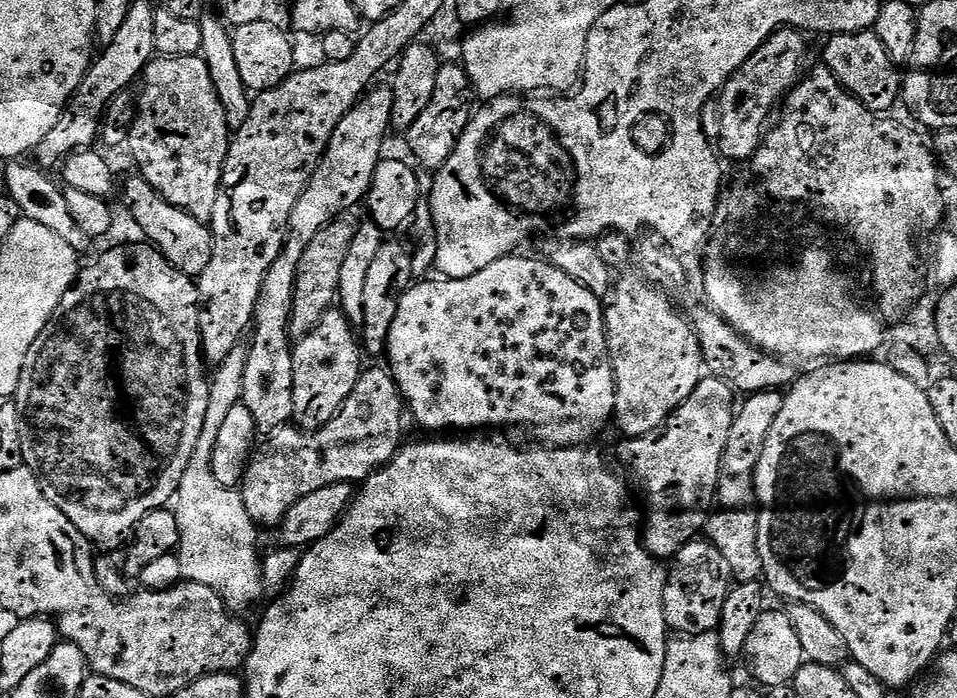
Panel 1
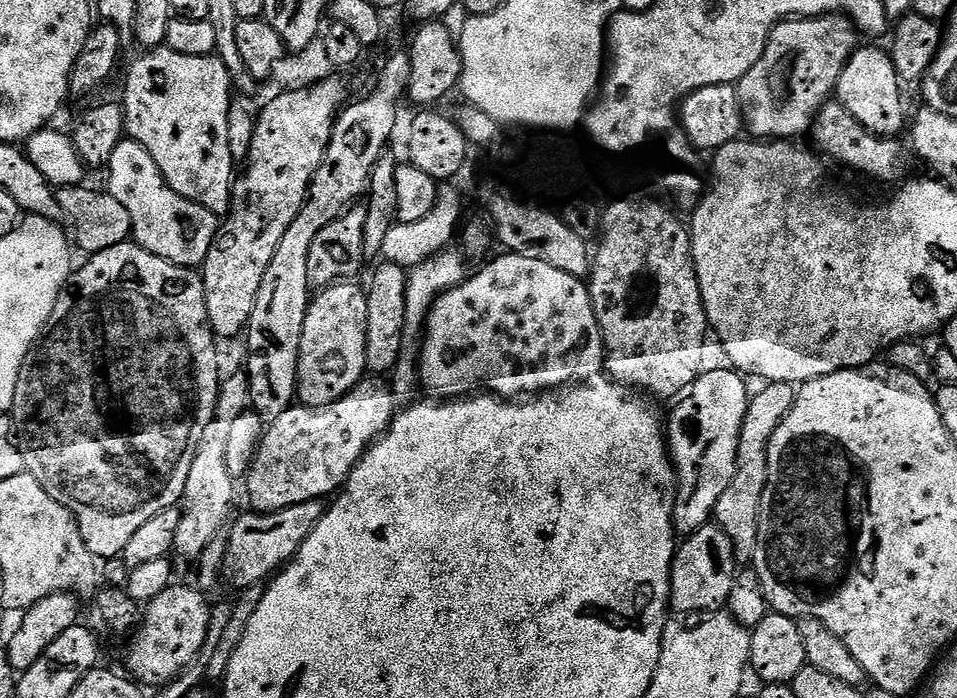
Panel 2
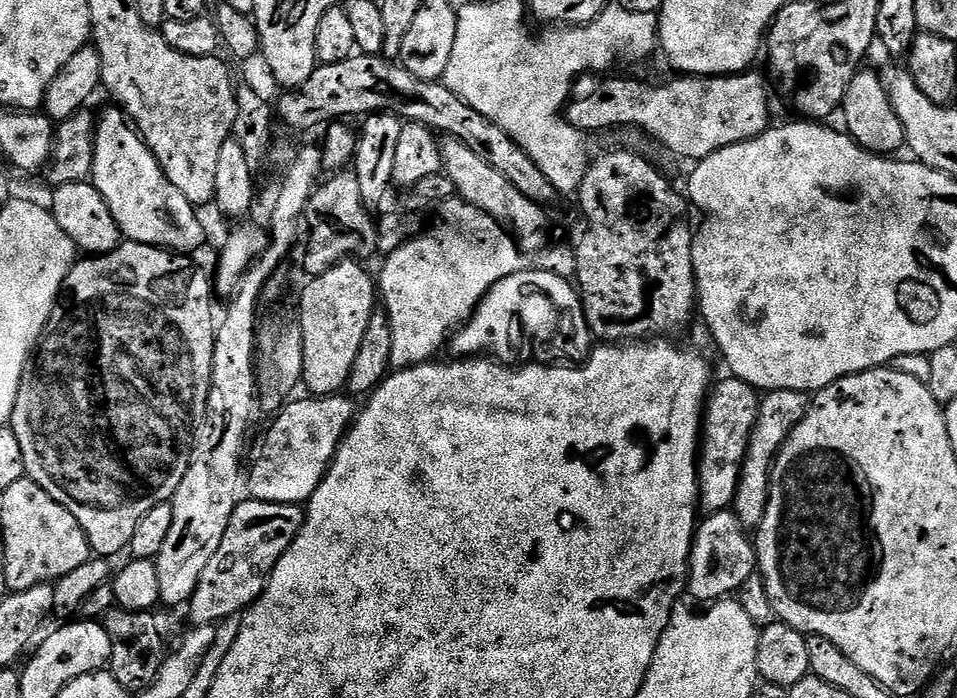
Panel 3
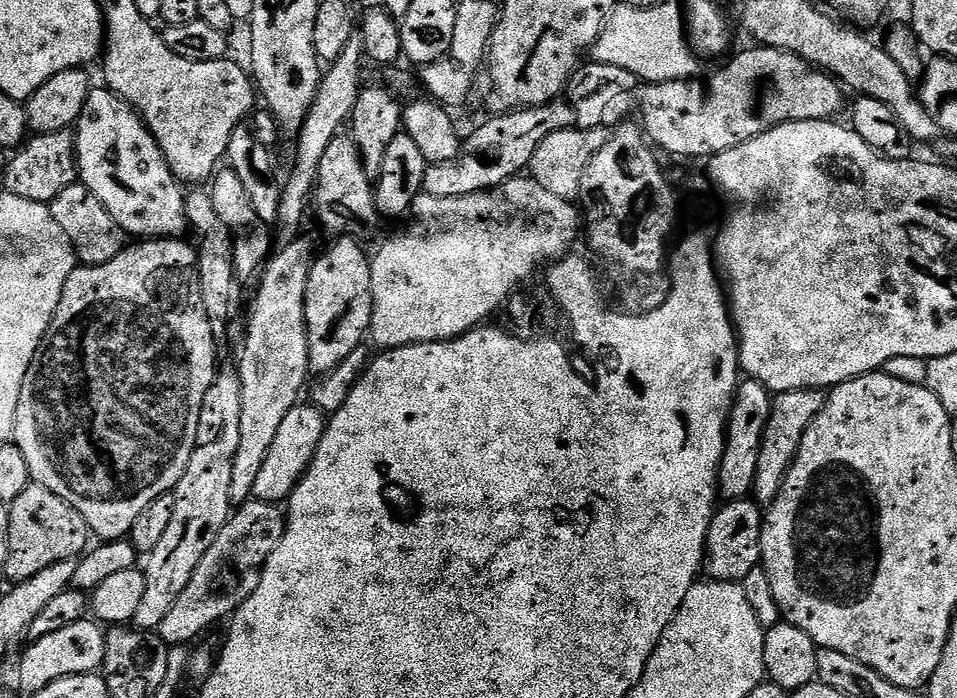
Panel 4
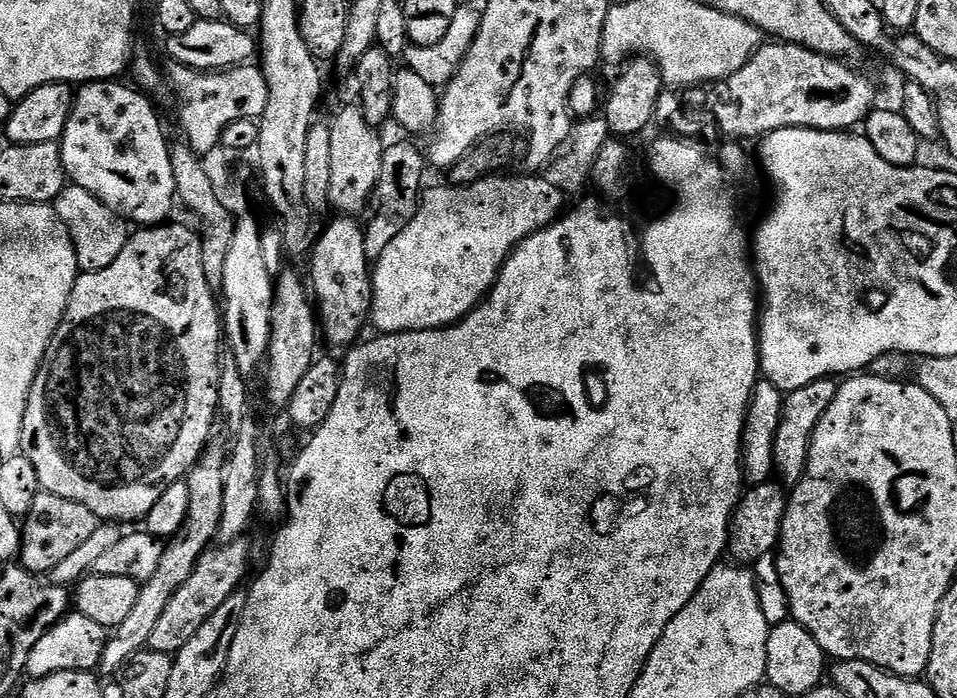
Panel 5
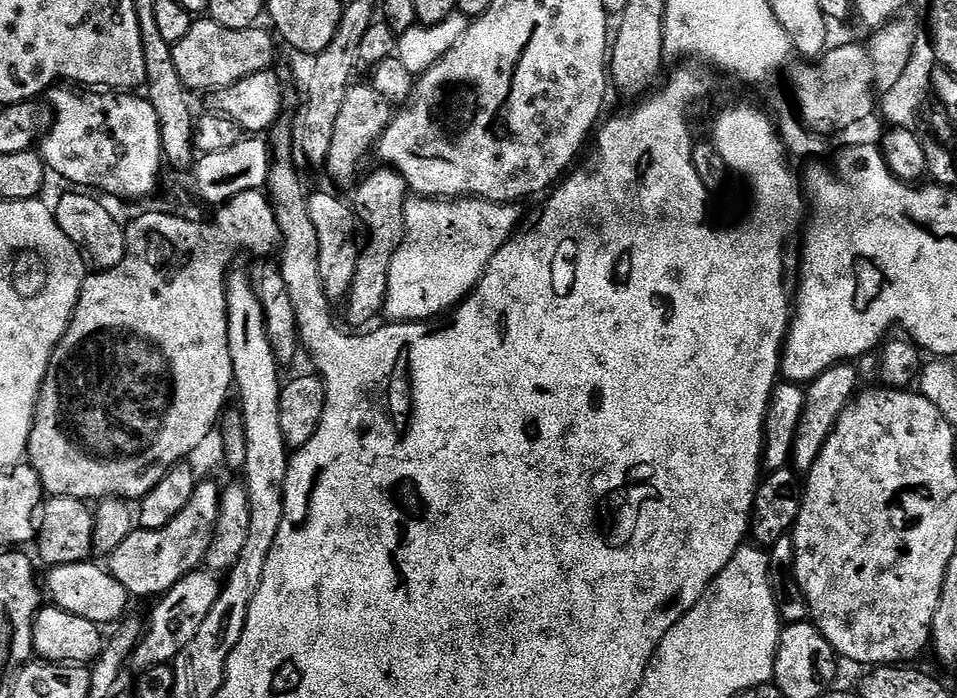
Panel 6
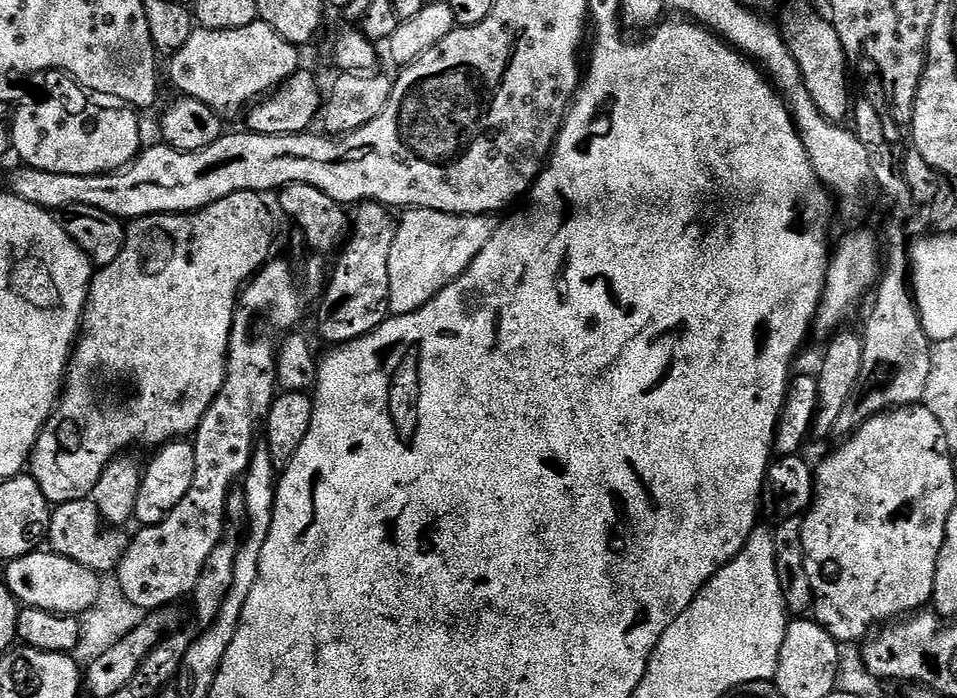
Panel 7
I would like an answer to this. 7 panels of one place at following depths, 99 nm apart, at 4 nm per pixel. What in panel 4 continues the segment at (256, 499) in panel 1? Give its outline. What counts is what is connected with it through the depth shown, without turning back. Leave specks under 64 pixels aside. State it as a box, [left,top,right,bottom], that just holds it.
[252,402,324,504]

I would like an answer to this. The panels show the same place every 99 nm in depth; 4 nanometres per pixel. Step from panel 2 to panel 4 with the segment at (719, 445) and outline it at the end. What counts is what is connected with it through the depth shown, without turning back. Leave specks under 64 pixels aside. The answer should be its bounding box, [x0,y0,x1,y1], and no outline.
[718,378,773,501]

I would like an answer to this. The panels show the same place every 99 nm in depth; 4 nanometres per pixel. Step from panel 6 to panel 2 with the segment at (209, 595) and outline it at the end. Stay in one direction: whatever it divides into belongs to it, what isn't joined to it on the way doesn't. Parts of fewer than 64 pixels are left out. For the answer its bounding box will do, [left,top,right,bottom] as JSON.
[222,500,325,590]

